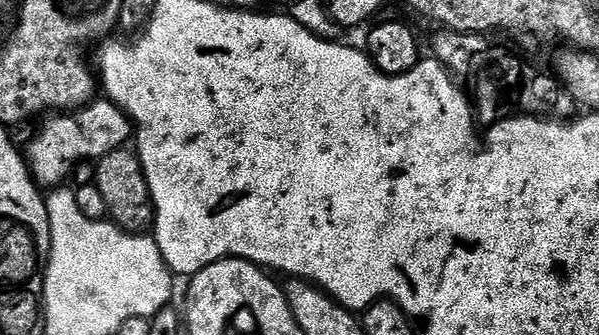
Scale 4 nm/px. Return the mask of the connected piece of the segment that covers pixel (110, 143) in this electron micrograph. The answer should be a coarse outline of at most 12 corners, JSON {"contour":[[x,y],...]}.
{"contour":[[95,99],[47,116],[24,145],[30,177],[58,187],[77,161],[125,146],[132,122]]}

